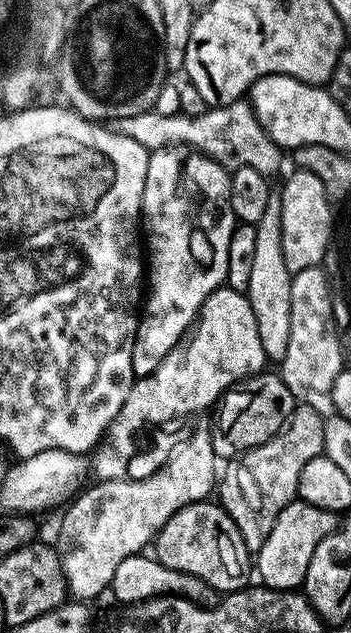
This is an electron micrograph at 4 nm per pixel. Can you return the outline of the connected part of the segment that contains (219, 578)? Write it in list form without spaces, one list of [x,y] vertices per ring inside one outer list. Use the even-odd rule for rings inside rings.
[[[206,500],[196,502],[187,508],[179,508],[167,524],[159,531],[155,539],[155,557],[167,568],[186,573],[187,576],[197,577],[205,581],[213,592],[228,592],[230,590],[243,590],[251,582],[251,552],[247,544],[243,544],[243,536],[239,536],[239,528],[235,528],[235,520],[227,516],[227,512],[216,501]]]

